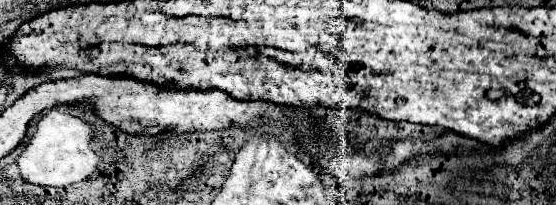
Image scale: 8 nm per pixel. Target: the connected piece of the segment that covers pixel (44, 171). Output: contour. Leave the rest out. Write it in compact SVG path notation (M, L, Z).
M53 108L39 120L35 136L29 140L27 148L17 158L19 172L31 184L69 186L89 178L97 170L101 162L101 152L95 148L97 148L97 134L89 122Z

